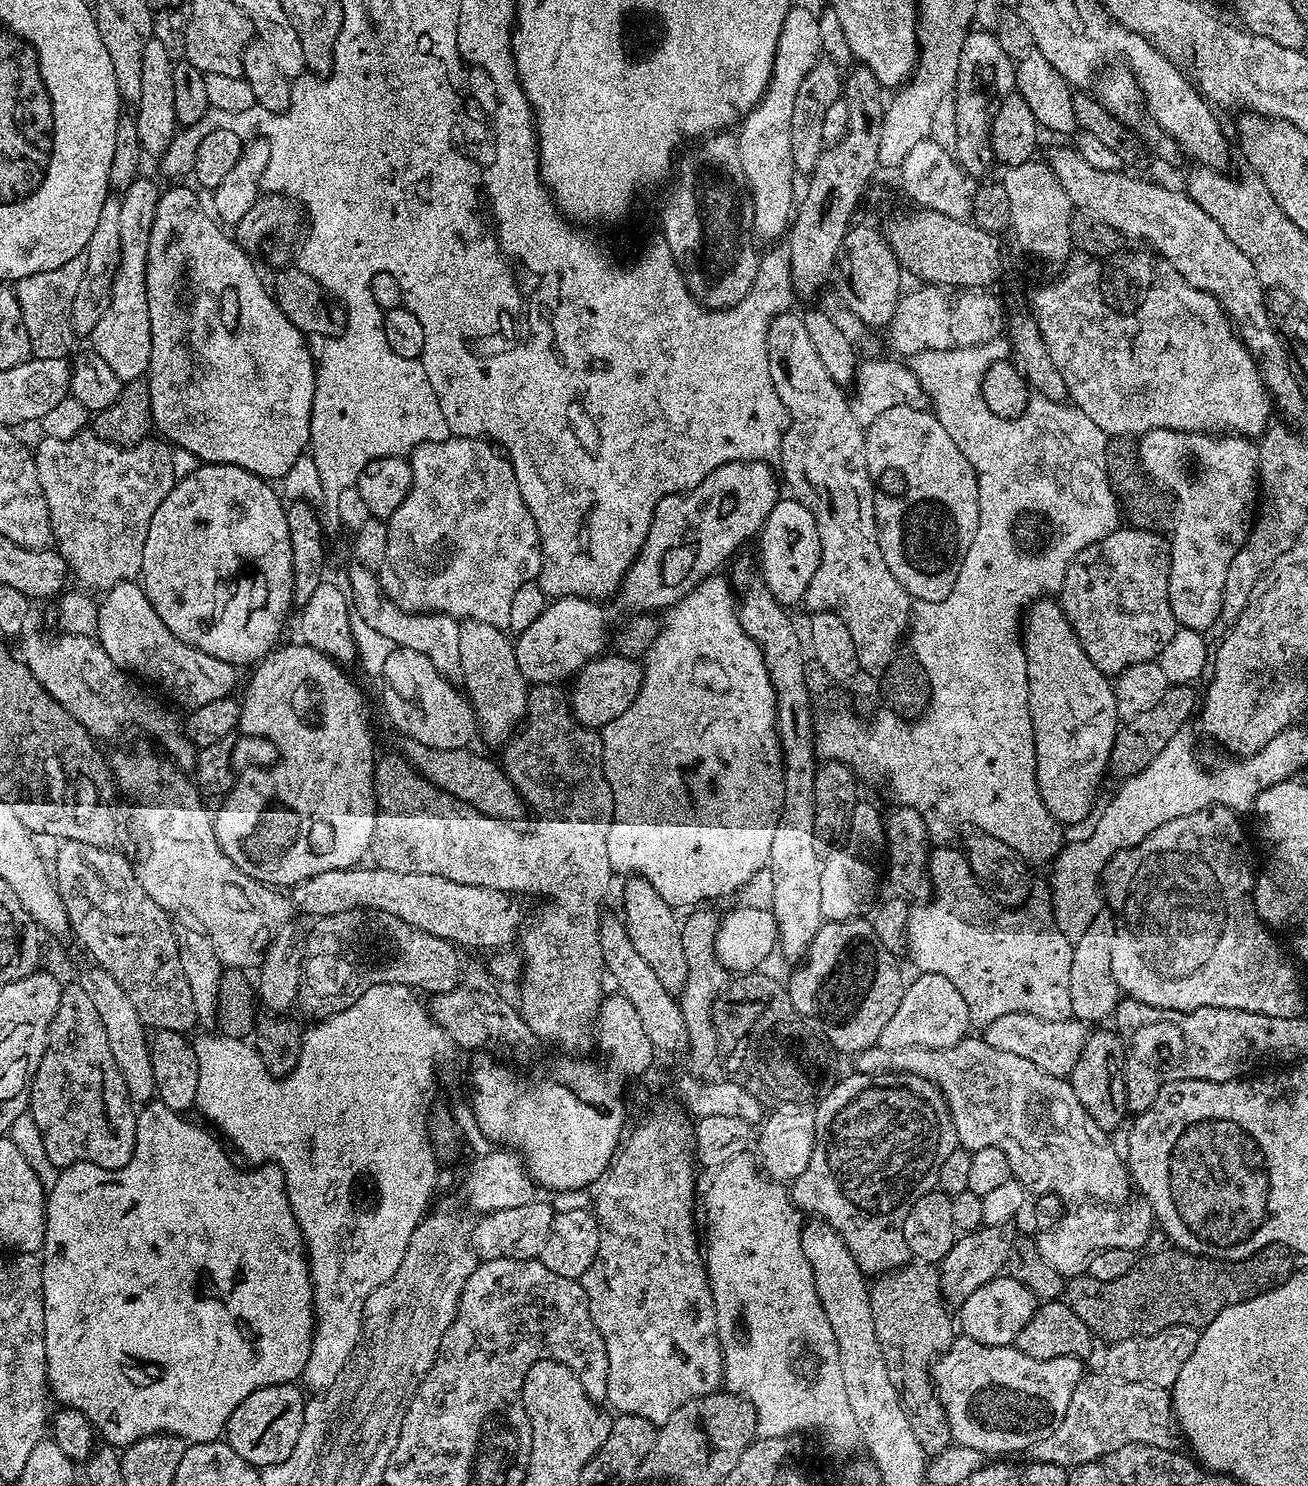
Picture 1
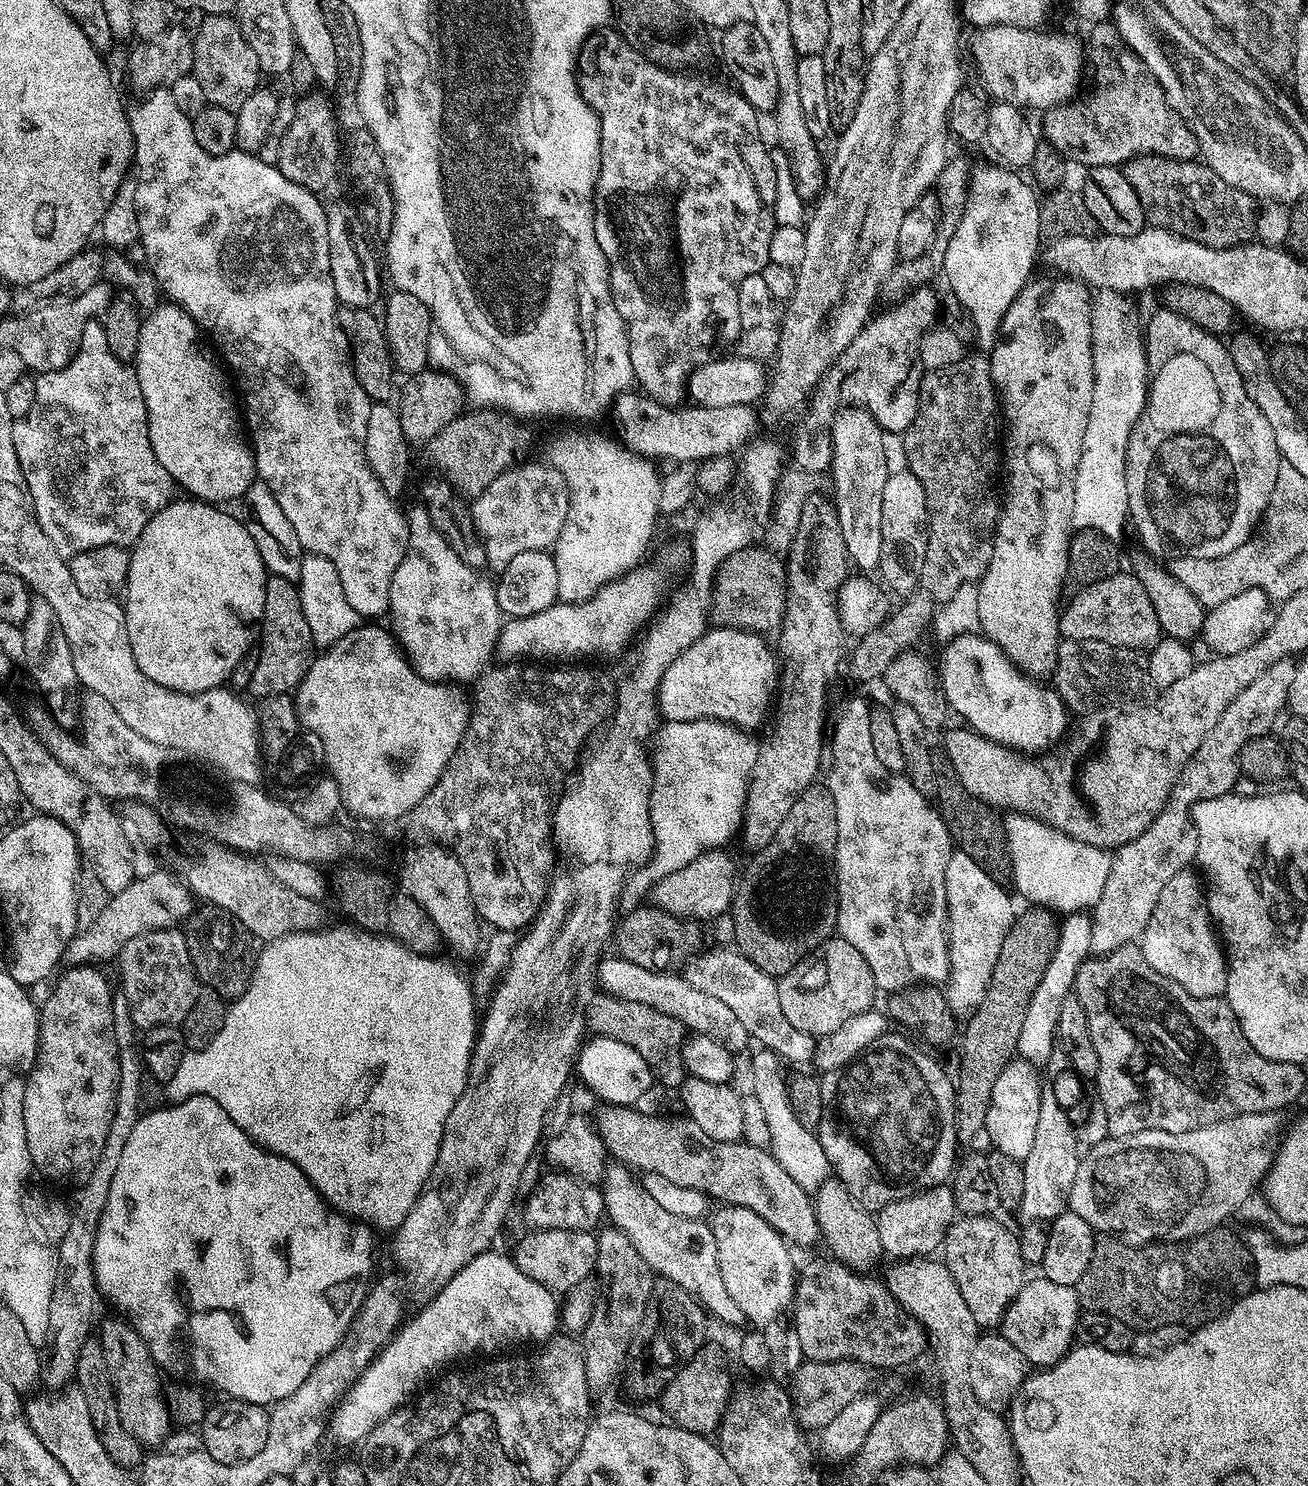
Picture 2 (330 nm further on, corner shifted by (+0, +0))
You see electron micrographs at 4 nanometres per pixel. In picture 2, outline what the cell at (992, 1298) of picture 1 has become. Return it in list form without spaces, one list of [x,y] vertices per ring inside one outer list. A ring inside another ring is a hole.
[[[1028,1278],[1005,1309],[1003,1319],[998,1325],[998,1332],[1006,1338],[1006,1342],[1010,1342],[1010,1346],[1014,1346],[1014,1350],[1018,1350],[1018,1354],[1028,1359],[1029,1365],[1055,1366],[1068,1355],[1073,1347],[1076,1323],[1080,1320],[1081,1311],[1080,1299],[1076,1296],[1075,1287],[1058,1286],[1058,1282],[1050,1282],[1043,1278],[1037,1278],[1037,1280]]]

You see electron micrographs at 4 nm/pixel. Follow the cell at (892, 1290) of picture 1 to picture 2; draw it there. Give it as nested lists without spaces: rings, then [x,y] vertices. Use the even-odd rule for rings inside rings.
[[[830,1178],[814,1194],[816,1224],[820,1228],[819,1239],[829,1248],[831,1259],[864,1274],[885,1255],[882,1238],[878,1238],[876,1216],[848,1192],[839,1179]]]

